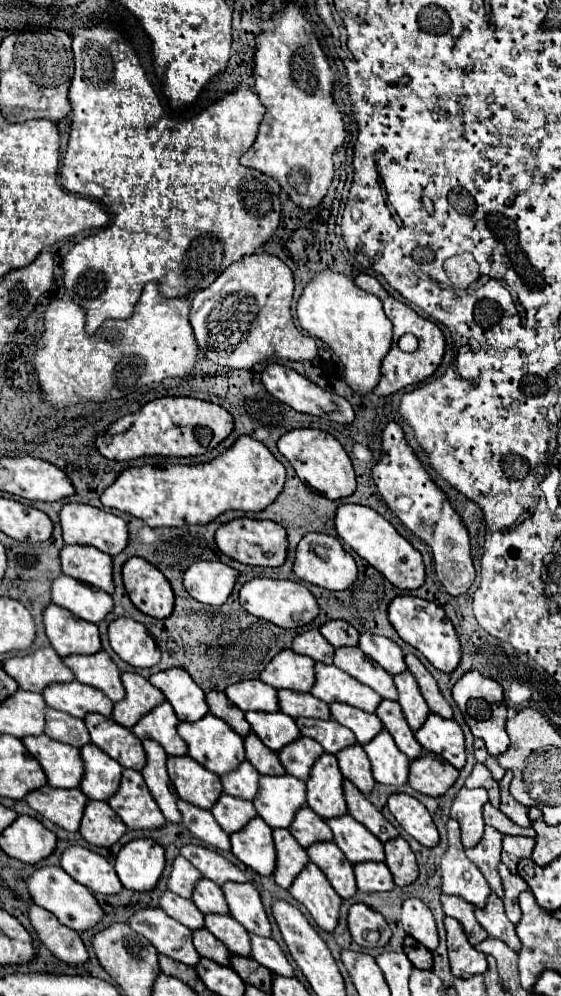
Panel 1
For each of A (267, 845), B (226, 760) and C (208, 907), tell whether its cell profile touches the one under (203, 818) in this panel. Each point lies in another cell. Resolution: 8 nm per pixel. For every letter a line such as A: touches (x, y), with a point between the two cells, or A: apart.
A: touches (230, 842)
B: apart
C: apart

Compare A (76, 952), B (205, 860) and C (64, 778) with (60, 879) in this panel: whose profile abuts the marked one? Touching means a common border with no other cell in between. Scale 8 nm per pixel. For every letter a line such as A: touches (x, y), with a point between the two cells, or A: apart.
A: touches (55, 916)
B: apart
C: apart

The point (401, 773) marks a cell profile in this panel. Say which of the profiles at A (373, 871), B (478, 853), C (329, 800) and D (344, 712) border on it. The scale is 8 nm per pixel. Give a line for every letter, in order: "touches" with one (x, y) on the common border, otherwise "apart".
A: apart
B: apart
C: apart
D: touches (372, 738)

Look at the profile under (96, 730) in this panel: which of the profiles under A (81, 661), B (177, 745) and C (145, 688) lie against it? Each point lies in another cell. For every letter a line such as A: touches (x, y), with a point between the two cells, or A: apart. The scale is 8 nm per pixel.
A: apart
B: touches (135, 735)
C: touches (120, 724)

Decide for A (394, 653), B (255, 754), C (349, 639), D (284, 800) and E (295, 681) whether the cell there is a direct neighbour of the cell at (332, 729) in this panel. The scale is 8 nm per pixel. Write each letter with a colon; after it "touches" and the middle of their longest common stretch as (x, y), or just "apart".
A: apart
B: apart
C: apart
D: apart
E: apart

